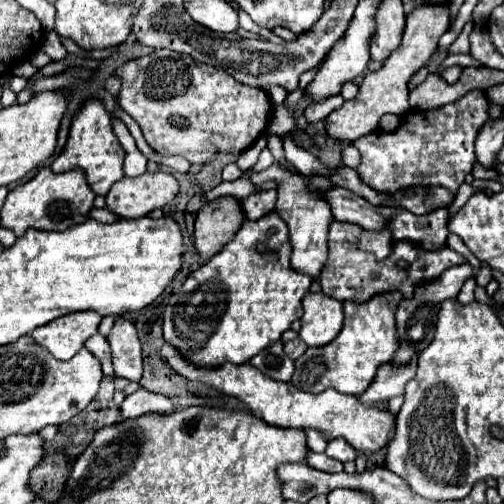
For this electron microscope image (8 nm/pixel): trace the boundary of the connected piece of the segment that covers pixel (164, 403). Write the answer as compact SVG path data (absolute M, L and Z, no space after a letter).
M143 387L139 391L135 391L133 395L129 395L123 405L121 405L121 415L123 419L133 419L133 417L141 417L147 413L161 413L167 415L173 411L171 401L165 395L159 393L151 393L145 391Z

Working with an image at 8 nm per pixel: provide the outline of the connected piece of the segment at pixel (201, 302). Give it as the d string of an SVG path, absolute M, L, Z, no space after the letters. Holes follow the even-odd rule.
M273 211L257 221L245 221L243 227L237 231L237 235L205 265L195 269L181 289L169 297L169 303L163 311L163 337L167 343L171 343L183 359L189 363L203 367L203 369L215 369L223 363L247 363L265 347L279 341L281 335L291 327L295 319L301 319L301 299L309 291L311 277L301 275L289 267L289 255L291 255L291 243L287 235L285 221ZM275 229L273 235L269 231ZM257 243L269 245L275 253L261 255L257 253Z

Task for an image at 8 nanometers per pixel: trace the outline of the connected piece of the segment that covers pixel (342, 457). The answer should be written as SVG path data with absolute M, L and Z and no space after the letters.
M333 439L329 445L327 445L327 451L325 451L331 459L337 459L341 463L345 461L355 461L357 459L357 453L353 447L349 447L343 439Z

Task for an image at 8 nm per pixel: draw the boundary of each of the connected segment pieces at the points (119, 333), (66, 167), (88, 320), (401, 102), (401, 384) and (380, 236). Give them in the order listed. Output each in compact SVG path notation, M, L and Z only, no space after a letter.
M117 317L111 333L107 335L107 341L111 345L115 375L125 377L129 381L139 381L143 373L143 355L133 321Z
M87 101L81 107L81 111L73 117L67 145L65 145L63 153L51 163L51 169L55 173L81 169L85 173L85 177L87 177L87 183L89 183L91 191L95 195L105 197L109 193L111 185L125 177L123 159L125 159L125 151L123 151L121 143L117 141L117 137L115 137L115 133L111 129L111 115L107 113L107 109L99 101Z
M93 311L65 315L65 319L55 319L49 327L37 327L31 337L45 347L53 357L61 361L69 361L85 341L97 333L101 315Z
M421 5L417 7L409 17L407 25L403 31L401 47L385 59L383 67L371 73L363 75L363 81L359 83L359 91L351 101L345 101L339 109L335 109L327 119L325 119L325 131L331 139L335 141L347 141L353 143L361 135L367 135L377 129L377 123L383 113L395 113L395 115L405 115L409 111L409 89L407 81L415 71L419 71L433 51L437 49L439 37L449 29L449 7L447 5Z
M415 359L411 361L409 367L393 367L391 363L381 365L375 381L363 395L359 395L359 401L363 405L373 405L373 403L391 399L393 395L401 395L405 389L405 383L409 383L409 379L413 379L415 375L415 365L417 365Z
M387 227L383 231L363 229L357 243L359 243L361 251L371 251L377 255L377 259L385 259L393 251L393 235Z

